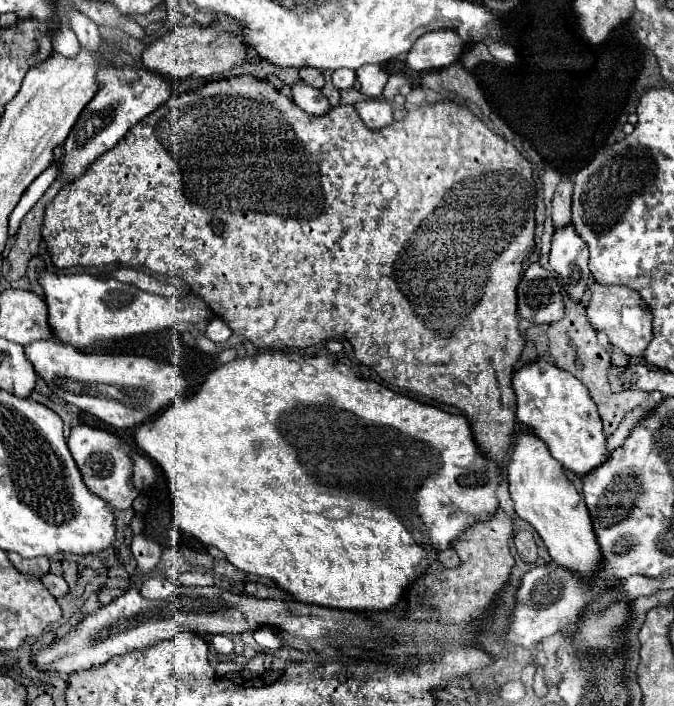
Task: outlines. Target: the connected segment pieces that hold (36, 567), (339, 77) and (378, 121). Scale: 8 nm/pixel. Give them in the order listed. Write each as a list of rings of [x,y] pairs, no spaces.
[[[8,552],[10,562],[16,566],[18,572],[22,574],[32,574],[32,576],[44,576],[50,570],[50,562],[46,556],[38,556],[38,558],[22,558],[18,556],[18,552]]]
[[[342,68],[342,70],[334,70],[334,72],[332,72],[332,84],[334,84],[334,88],[338,88],[338,90],[350,88],[350,86],[354,86],[354,82],[356,82],[356,74],[354,74],[352,70]]]
[[[368,98],[368,100],[358,102],[356,112],[358,112],[360,120],[372,130],[380,130],[394,122],[392,106],[382,98]]]

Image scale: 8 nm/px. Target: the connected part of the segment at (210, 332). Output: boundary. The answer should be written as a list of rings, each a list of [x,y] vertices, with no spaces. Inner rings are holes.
[[[214,318],[208,322],[208,330],[206,330],[206,336],[216,342],[216,344],[222,344],[226,342],[230,336],[232,336],[232,330],[220,320],[220,318]]]

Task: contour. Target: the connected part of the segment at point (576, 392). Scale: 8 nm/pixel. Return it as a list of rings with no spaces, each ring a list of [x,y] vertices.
[[[530,362],[514,374],[512,388],[516,394],[516,416],[520,424],[530,428],[540,440],[546,440],[552,456],[564,468],[576,474],[588,474],[592,468],[604,464],[610,454],[606,452],[602,422],[596,404],[576,376],[570,376],[570,372],[550,362]]]

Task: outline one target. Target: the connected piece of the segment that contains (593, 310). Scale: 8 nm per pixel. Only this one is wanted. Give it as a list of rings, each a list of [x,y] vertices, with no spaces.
[[[594,282],[590,290],[592,290],[592,298],[586,310],[592,328],[602,330],[614,348],[622,350],[632,358],[642,358],[644,350],[652,340],[652,314],[646,310],[648,306],[644,298],[626,286],[604,286]]]

